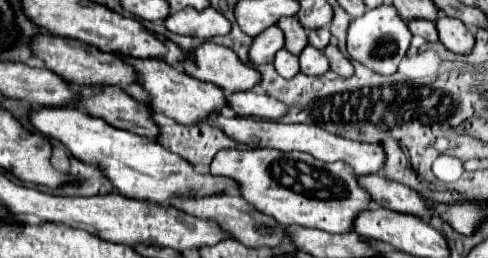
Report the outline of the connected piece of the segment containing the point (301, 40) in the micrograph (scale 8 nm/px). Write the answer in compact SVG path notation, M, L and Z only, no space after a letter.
M281 17L277 21L277 27L285 33L285 49L299 55L301 49L307 45L307 33L297 21L297 17Z

